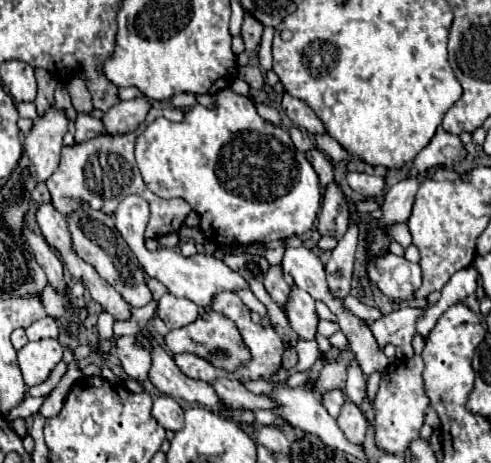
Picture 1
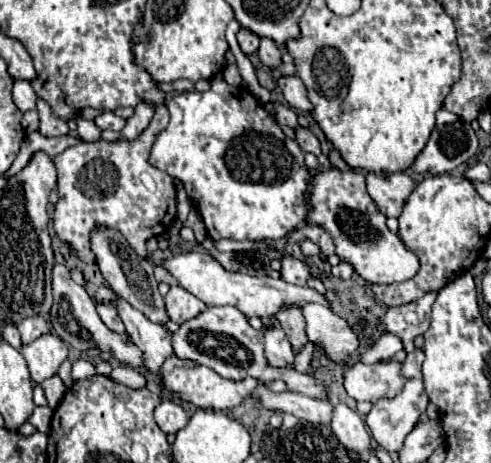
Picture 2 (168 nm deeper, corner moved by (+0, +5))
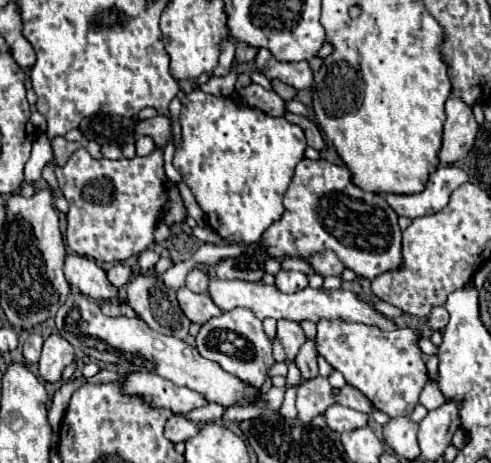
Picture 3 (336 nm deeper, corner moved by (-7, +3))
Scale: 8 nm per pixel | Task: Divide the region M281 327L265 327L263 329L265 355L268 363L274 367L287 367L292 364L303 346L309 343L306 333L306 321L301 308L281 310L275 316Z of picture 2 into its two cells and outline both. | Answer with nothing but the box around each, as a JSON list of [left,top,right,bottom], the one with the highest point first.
[[275,306,309,355],[263,326,295,367]]

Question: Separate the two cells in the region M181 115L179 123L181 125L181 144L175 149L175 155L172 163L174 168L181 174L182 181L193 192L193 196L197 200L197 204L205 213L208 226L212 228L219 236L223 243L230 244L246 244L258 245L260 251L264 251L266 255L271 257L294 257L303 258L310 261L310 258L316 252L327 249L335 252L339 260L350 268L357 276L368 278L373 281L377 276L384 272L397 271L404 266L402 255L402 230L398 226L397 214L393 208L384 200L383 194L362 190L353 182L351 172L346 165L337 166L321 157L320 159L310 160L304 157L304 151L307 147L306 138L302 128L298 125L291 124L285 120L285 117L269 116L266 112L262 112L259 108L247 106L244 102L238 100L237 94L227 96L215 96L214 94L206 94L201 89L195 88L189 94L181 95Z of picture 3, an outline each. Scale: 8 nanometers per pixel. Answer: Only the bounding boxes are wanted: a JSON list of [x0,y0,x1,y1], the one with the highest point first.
[[172,88,307,245],[258,157,404,281]]

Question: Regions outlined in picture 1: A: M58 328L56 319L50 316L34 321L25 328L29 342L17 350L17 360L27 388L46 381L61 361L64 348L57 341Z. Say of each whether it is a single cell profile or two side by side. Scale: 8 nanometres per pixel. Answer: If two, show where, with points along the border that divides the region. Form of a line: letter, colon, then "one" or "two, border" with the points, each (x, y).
A: two, border (56, 339), (44, 337), (29, 342)

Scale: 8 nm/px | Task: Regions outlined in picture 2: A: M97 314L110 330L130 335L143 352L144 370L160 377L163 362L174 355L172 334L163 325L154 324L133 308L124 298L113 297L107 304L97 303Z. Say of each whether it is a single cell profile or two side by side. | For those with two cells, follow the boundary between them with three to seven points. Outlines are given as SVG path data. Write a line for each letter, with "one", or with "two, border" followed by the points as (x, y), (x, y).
A: two, border (109, 305), (118, 314), (125, 330)

